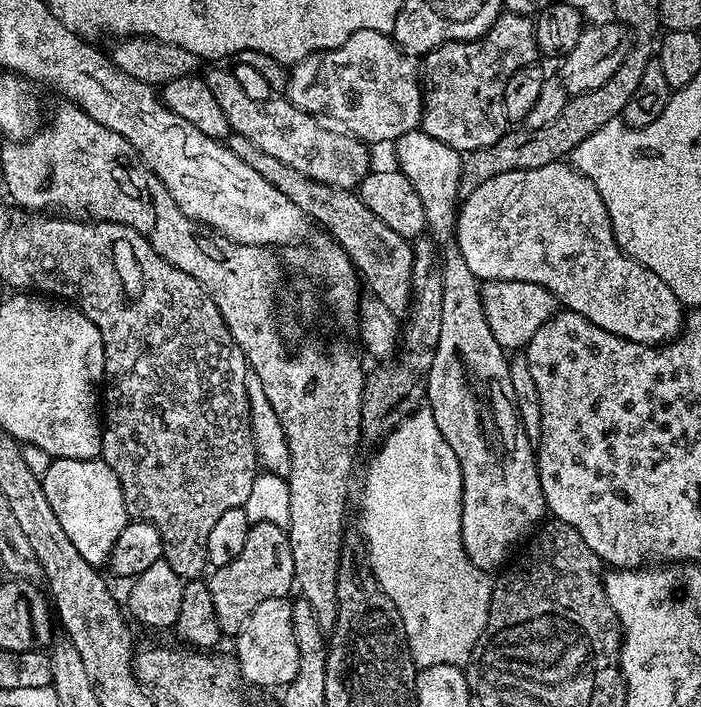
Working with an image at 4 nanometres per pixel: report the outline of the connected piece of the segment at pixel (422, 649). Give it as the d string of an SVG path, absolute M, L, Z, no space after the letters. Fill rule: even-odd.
M421 406L417 412L407 416L389 436L383 437L379 444L380 452L374 453L372 461L368 464L368 473L364 476L364 493L360 496L361 530L359 529L359 531L362 533L363 543L366 545L366 563L378 578L382 590L386 590L386 594L392 599L394 606L398 606L398 614L402 614L410 654L417 669L439 664L467 665L472 659L472 653L475 652L476 644L488 621L494 580L489 573L474 566L474 562L470 562L470 558L462 546L462 470L458 466L458 458L454 454L454 450L450 450L450 442L446 442L446 438L442 438L442 430L438 430L438 422L434 422L434 414L427 406Z

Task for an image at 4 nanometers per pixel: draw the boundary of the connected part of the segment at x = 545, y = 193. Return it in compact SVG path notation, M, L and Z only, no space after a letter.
M557 162L534 170L510 170L506 174L498 174L494 178L482 182L478 186L478 190L474 190L474 194L463 197L462 203L459 205L456 241L462 250L462 258L466 258L466 266L481 282L490 280L534 282L538 286L550 290L550 294L556 297L557 301L567 311L582 314L582 318L594 322L594 326L598 326L615 336L626 338L630 342L659 346L668 343L669 340L675 340L680 334L685 318L680 299L676 297L674 290L670 290L670 286L666 286L666 282L662 282L662 278L658 278L658 274L654 274L646 266L642 266L637 260L630 258L620 249L614 238L614 230L610 226L606 202L602 202L602 196L598 194L594 184L582 173L576 171L571 163Z

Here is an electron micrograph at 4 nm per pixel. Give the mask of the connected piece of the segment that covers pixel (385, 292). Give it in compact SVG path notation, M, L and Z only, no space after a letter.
M232 132L226 143L233 154L242 158L242 162L246 162L246 166L251 166L256 173L262 174L262 178L266 178L266 182L270 182L270 186L275 186L279 192L286 194L286 198L290 198L290 202L294 202L294 206L298 206L298 210L302 210L308 215L309 221L316 223L317 220L328 231L325 233L347 253L352 260L352 265L356 267L359 279L366 285L367 291L368 288L372 291L369 293L375 300L382 302L382 306L386 306L398 318L407 313L412 290L412 244L404 240L402 234L394 234L394 230L390 230L390 226L386 226L386 222L382 222L382 218L376 217L370 211L370 206L366 206L366 202L362 202L353 189L339 188L333 184L318 182L314 178L300 173L299 170L294 170L294 166L286 166L286 162L278 162L278 158L270 158L270 154L258 150L258 146L254 146L254 142L250 142L250 138L242 138L242 134L237 132Z

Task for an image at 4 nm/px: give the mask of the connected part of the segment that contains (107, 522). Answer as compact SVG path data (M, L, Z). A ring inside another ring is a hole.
M74 458L53 459L42 478L46 502L50 502L54 514L62 530L74 542L78 554L86 558L86 562L97 566L108 563L108 555L114 550L114 542L118 542L118 534L129 522L126 502L122 498L122 486L105 464L103 459L75 460Z

